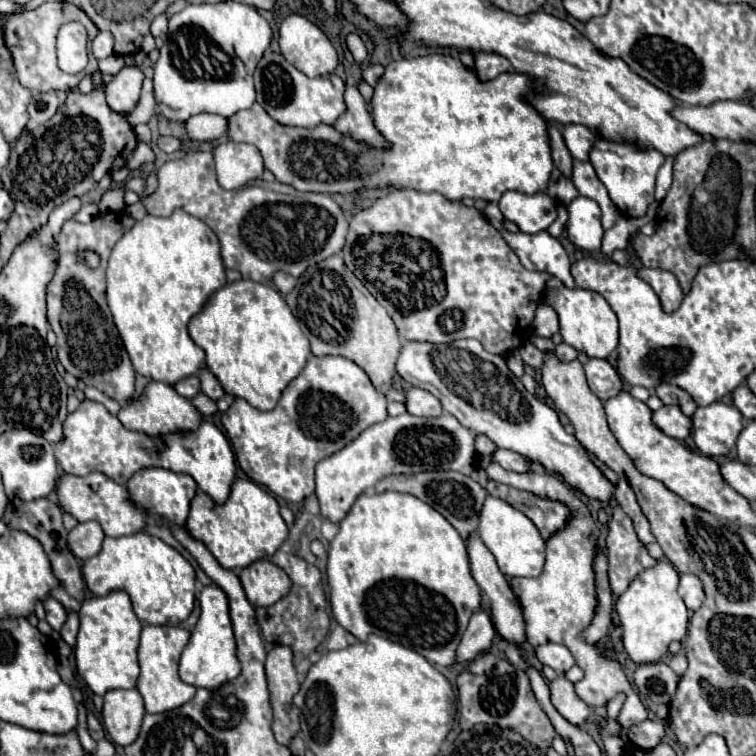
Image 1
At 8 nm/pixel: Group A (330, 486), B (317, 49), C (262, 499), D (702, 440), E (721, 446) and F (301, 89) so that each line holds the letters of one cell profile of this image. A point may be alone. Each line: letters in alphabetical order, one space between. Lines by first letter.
A
B
C
D E
F

